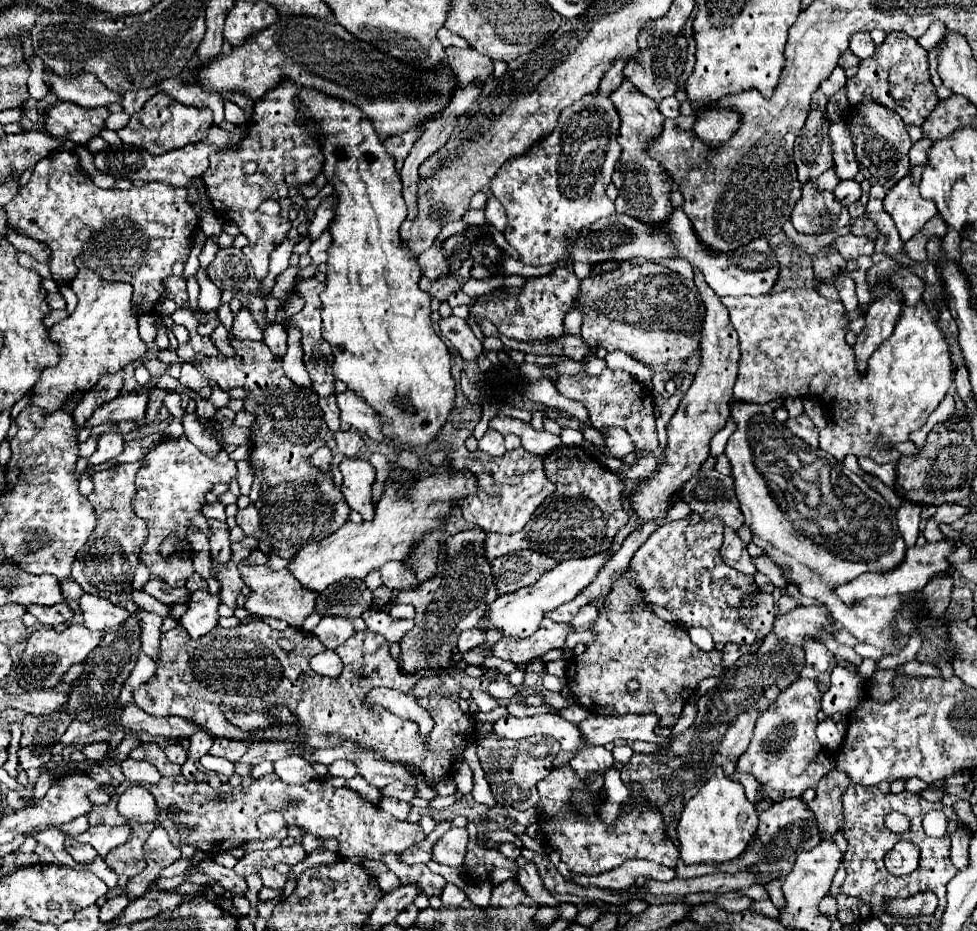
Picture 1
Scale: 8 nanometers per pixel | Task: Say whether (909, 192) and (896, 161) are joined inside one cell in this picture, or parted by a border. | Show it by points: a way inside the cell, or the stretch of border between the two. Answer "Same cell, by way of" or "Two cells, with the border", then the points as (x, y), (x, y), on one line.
Two cells, with the border (887, 191), (891, 189), (891, 187), (897, 185), (897, 183), (901, 179), (903, 179), (903, 177), (905, 177), (905, 175), (908, 175), (910, 168)

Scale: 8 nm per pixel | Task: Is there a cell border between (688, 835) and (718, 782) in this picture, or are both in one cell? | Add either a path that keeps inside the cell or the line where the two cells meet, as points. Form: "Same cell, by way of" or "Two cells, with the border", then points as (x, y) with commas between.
Same cell, by way of (707, 824)

